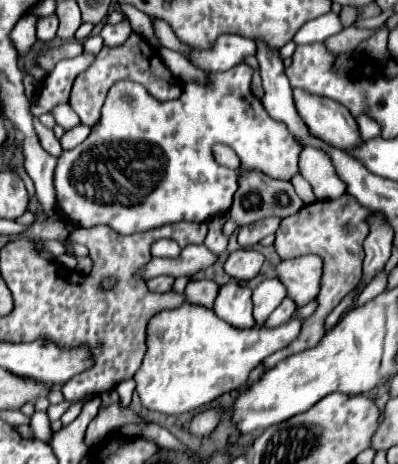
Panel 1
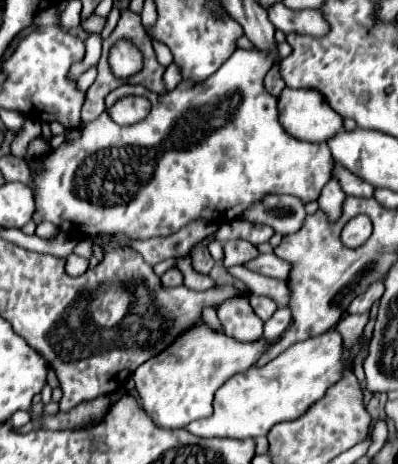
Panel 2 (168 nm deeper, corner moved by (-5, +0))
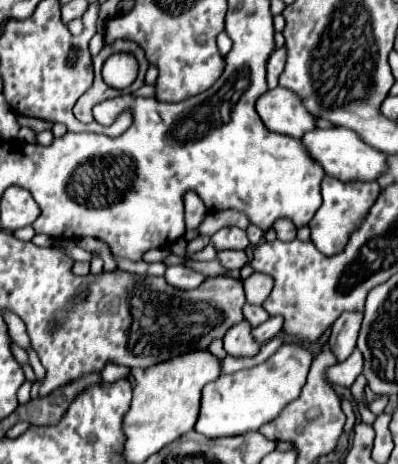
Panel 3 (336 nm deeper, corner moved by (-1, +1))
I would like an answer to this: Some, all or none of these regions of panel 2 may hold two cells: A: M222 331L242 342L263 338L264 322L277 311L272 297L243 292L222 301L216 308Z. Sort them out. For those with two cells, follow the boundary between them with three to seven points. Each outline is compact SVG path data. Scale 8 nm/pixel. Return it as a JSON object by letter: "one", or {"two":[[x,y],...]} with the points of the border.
{"A":{"two":[[249,294],[249,304],[254,312],[264,321]]}}

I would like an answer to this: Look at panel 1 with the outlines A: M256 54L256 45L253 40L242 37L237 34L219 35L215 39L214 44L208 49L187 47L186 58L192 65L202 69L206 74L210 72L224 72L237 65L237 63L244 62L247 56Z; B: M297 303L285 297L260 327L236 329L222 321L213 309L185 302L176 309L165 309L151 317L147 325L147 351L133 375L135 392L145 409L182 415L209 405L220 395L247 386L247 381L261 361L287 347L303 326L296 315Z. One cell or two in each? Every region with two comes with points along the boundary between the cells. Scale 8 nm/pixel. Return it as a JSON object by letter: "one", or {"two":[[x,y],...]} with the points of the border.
{"A":"one","B":{"two":[[296,315],[277,326],[260,326]]}}

